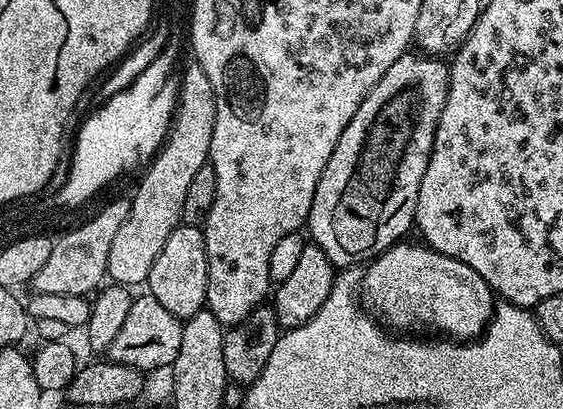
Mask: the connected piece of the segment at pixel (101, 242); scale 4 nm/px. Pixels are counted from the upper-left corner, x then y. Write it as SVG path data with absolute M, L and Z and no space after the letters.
M128 197L117 198L114 202L107 203L94 218L87 219L82 226L74 225L66 231L55 242L51 256L47 256L47 264L43 264L39 272L35 272L31 283L32 289L36 293L60 296L92 295L102 285L101 277L106 277L107 256L111 256L111 244L115 241L119 228L127 220L129 204Z

